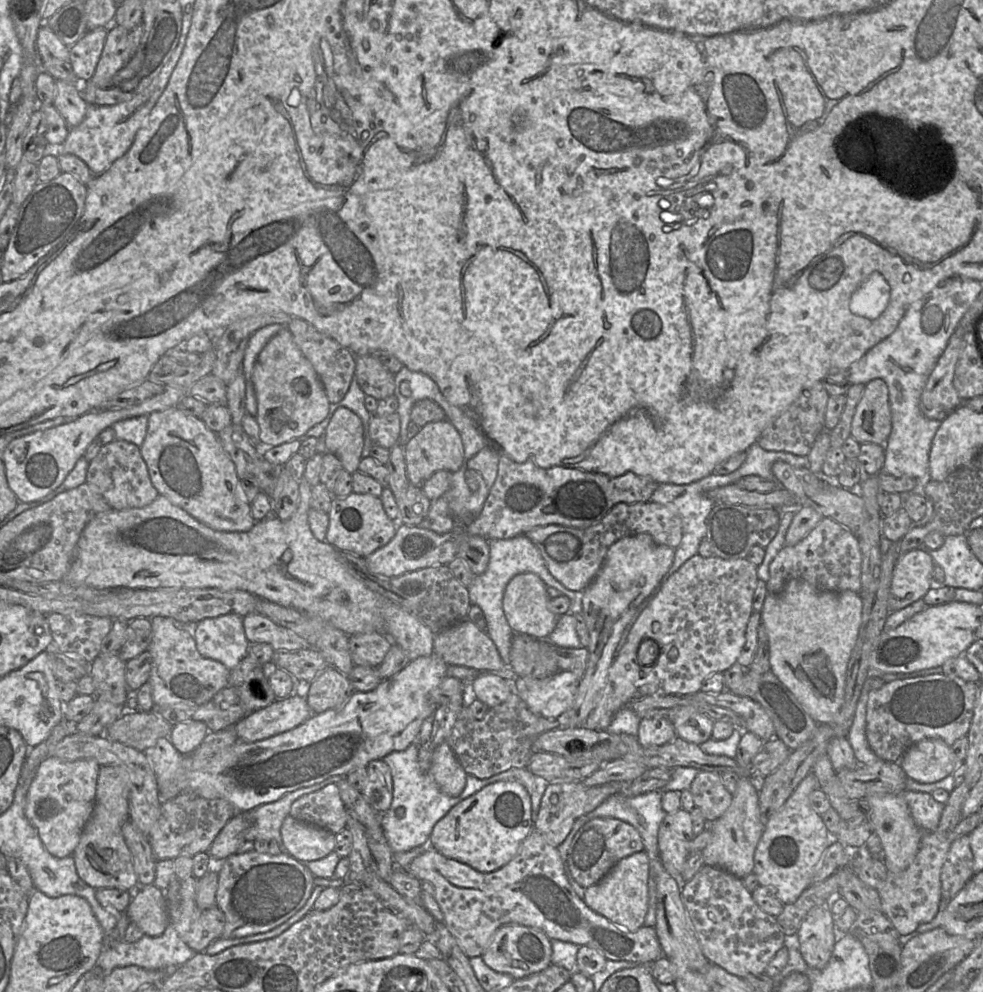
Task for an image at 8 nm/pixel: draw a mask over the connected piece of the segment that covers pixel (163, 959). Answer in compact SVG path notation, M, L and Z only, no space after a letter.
M169 923L165 931L159 936L143 935L134 942L126 942L122 939L111 945L106 944L105 940L105 946L96 964L105 971L112 971L114 968L130 965L136 965L150 970L159 969L172 971L185 964L195 953L194 950L182 941L173 925Z

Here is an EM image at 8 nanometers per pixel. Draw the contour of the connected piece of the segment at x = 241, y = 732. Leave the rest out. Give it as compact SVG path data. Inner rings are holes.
M291 695L247 714L233 727L239 742L255 742L291 730L313 713L305 697Z

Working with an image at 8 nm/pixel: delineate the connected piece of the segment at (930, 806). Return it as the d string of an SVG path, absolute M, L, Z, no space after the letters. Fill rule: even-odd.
M904 790L902 794L916 824L924 832L935 832L944 804L937 802L930 794L924 792Z

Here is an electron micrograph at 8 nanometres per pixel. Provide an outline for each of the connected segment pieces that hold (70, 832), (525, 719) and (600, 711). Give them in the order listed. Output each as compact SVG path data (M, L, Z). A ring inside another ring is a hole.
M46 756L38 765L26 796L25 815L37 829L47 851L57 858L72 855L81 833L89 820L95 804L97 779L100 764L94 759L63 760L56 756Z
M512 691L505 702L489 709L481 719L469 717L468 709L463 707L445 742L467 775L485 779L511 768L527 768L531 756L539 752L533 750L535 738L559 726L562 720L532 713L520 695Z
M695 555L688 559L661 587L657 595L650 602L647 608L639 616L631 628L627 640L615 657L607 676L604 688L596 698L594 707L588 716L584 727L594 731L607 731L614 715L637 699L651 695L689 695L699 692L703 682L716 673L724 673L733 664L737 663L738 657L746 642L746 630L749 619L753 612L753 598L759 578L757 567L747 559L724 559L718 556L702 557Z

